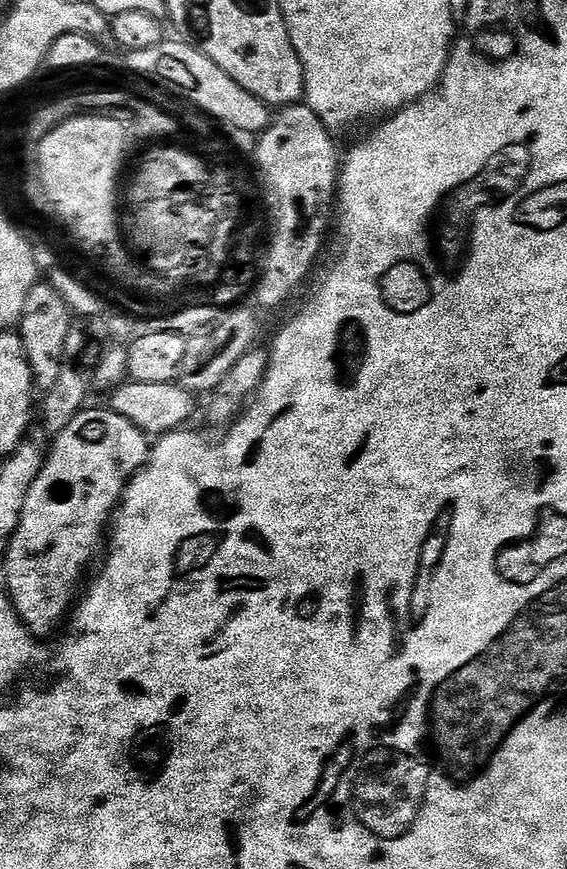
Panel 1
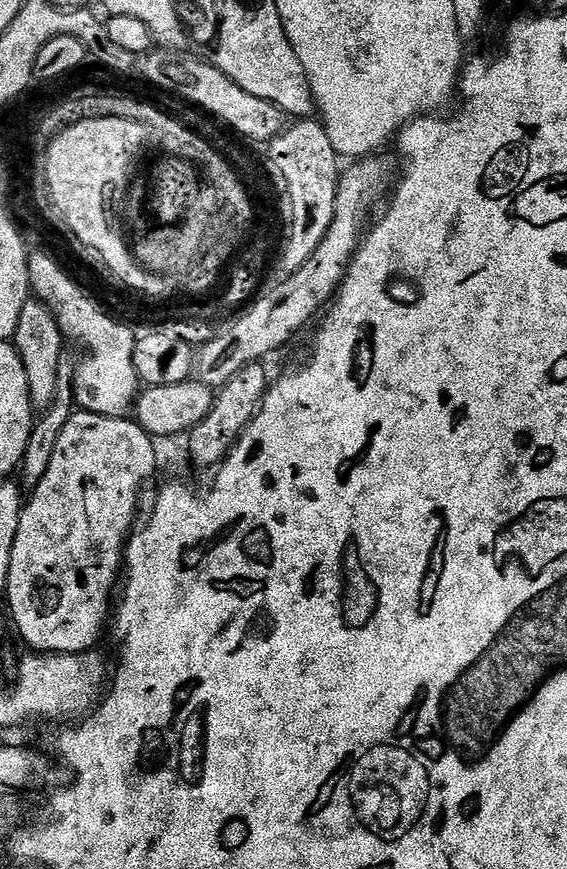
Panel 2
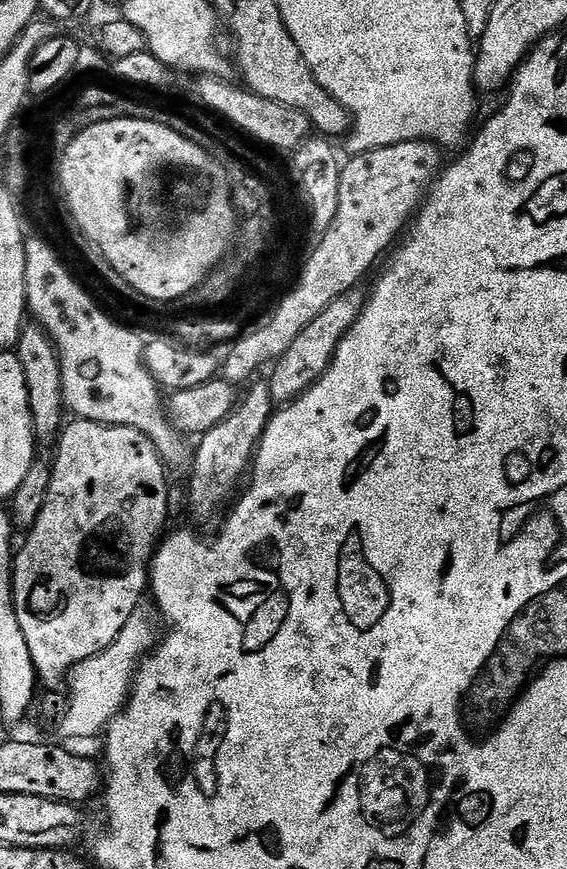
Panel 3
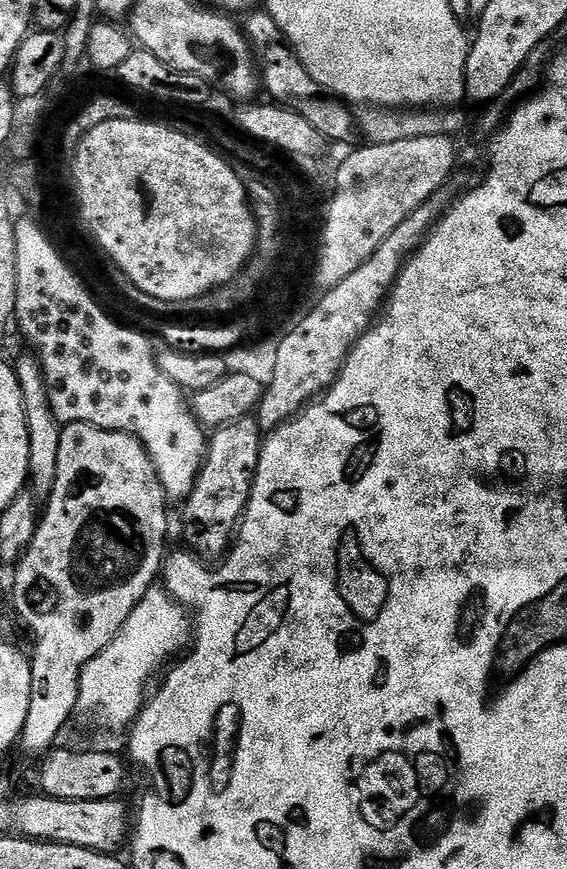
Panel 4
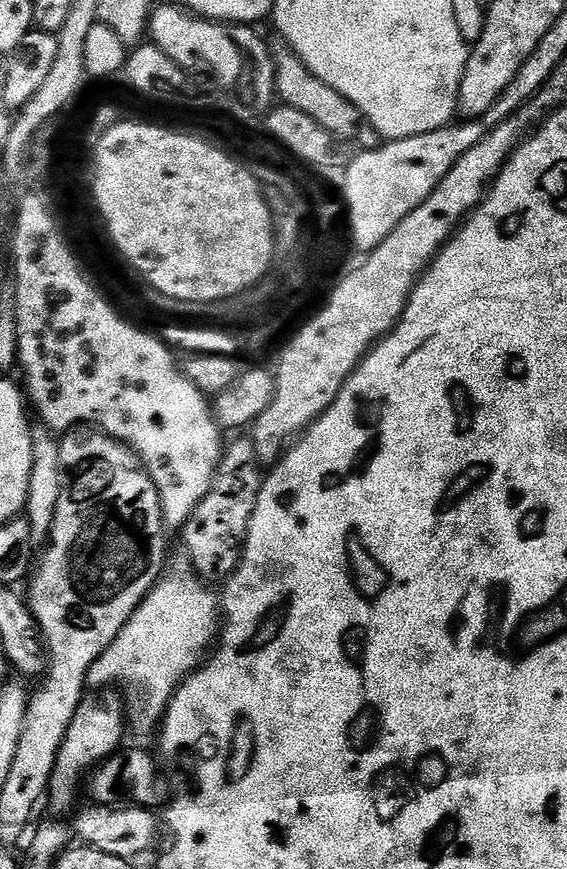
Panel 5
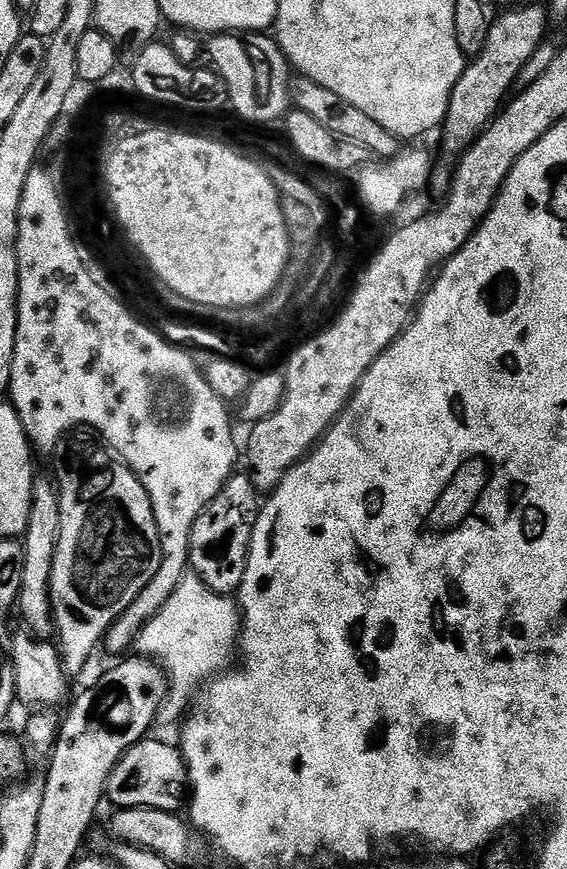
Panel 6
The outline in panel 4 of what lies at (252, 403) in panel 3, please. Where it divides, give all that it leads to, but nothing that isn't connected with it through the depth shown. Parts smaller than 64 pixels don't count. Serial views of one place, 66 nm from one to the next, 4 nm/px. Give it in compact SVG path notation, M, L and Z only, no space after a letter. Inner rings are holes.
M251 415L215 429L207 441L196 484L182 504L187 551L205 562L223 560L228 555L228 549L232 547L232 541L252 493L252 477L260 461L261 443L260 426Z

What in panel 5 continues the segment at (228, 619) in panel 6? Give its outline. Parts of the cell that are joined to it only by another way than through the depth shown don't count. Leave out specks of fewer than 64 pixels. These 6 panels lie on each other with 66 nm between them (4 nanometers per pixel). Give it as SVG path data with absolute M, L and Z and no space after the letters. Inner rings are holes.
M179 555L173 560L171 557L166 568L167 574L161 575L156 585L148 591L143 602L136 607L134 614L126 622L126 626L122 626L118 638L114 638L112 645L96 659L88 671L87 687L89 689L104 690L109 686L114 686L110 684L121 684L124 687L122 700L126 705L126 716L130 721L131 731L133 728L140 736L148 736L151 732L153 735L154 725L163 717L177 688L189 674L200 667L205 659L210 645L217 639L218 625L222 620L217 597L207 592L209 589L193 572L192 561L187 555Z

